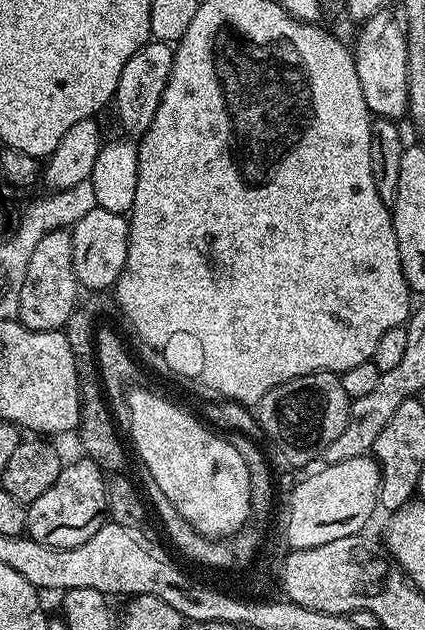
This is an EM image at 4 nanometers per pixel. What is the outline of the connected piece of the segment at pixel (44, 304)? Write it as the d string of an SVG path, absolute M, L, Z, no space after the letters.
M68 229L51 231L34 245L34 253L30 253L30 266L26 269L26 282L22 285L22 297L18 300L18 322L31 331L58 331L67 325L67 319L78 306L78 284L72 260L72 232Z

